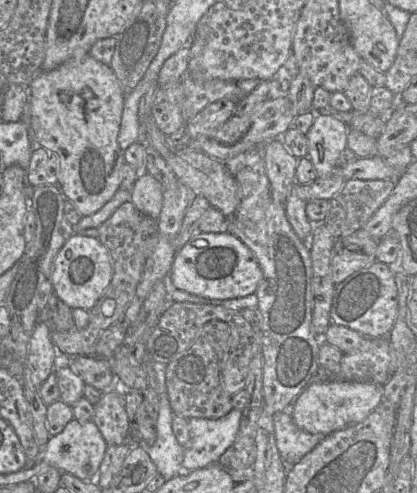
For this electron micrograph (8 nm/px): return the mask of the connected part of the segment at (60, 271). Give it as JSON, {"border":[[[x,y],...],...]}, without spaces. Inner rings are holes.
{"border":[[[74,233],[54,260],[53,292],[71,309],[90,310],[109,286],[112,276],[112,258],[106,246],[98,238]]]}

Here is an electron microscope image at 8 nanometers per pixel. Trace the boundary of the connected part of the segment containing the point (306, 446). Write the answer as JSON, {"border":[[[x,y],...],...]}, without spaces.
{"border":[[[289,410],[275,413],[273,421],[276,446],[287,467],[287,473],[306,453],[327,436],[301,430],[295,424]]]}

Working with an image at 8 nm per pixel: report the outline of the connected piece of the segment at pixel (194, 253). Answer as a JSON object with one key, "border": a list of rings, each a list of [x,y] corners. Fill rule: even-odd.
{"border":[[[199,233],[179,249],[168,275],[171,288],[209,299],[234,299],[255,293],[262,272],[253,252],[236,236],[226,233]]]}

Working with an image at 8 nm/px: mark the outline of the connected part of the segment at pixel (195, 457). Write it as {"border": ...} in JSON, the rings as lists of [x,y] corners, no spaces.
{"border":[[[232,408],[225,416],[218,419],[190,418],[188,419],[191,441],[190,446],[184,449],[182,462],[183,472],[190,472],[195,469],[203,468],[212,464],[217,464],[221,455],[234,443],[238,435],[242,410]]]}

